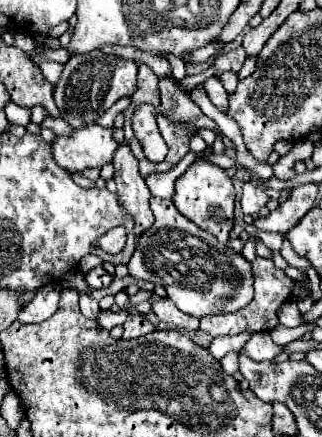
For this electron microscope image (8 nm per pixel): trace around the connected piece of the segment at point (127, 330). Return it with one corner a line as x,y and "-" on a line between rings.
131,315
125,323
123,323
123,339
133,339
133,337
141,337
155,331
155,327
143,317
143,315

